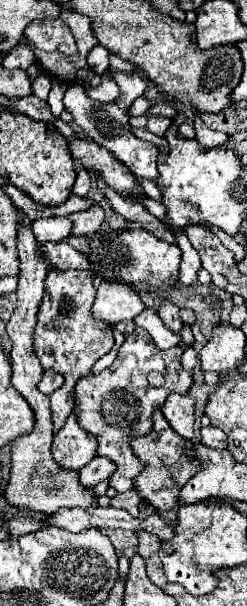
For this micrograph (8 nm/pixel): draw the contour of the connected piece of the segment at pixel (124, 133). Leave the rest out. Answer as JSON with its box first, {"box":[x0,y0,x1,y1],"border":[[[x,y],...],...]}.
{"box":[64,70,158,182],"border":[[[134,70],[134,74],[124,74],[124,72],[118,72],[114,76],[114,80],[118,82],[120,86],[120,96],[116,98],[114,104],[98,104],[94,100],[90,100],[86,96],[86,90],[80,86],[80,84],[68,84],[68,90],[64,94],[64,108],[74,116],[74,122],[82,128],[82,132],[102,144],[104,148],[110,148],[110,152],[114,152],[114,156],[118,156],[128,168],[130,172],[134,172],[138,178],[148,178],[152,182],[158,180],[158,168],[156,168],[156,158],[158,158],[158,148],[150,142],[144,142],[140,138],[136,138],[132,134],[132,128],[130,128],[130,122],[128,122],[128,106],[144,94],[148,82],[144,80],[142,72]]]}

